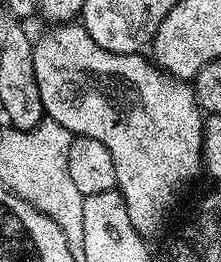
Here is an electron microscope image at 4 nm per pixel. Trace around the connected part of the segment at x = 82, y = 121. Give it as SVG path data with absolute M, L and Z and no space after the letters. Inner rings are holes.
M60 23L52 26L55 27L43 33L39 38L37 36L33 44L33 70L34 76L37 78L37 86L41 93L44 115L56 120L63 128L68 128L73 136L89 136L90 139L100 140L101 144L104 144L105 148L109 149L109 154L113 159L116 187L125 200L129 220L132 221L133 228L136 228L140 235L144 238L150 238L151 235L160 230L167 218L169 210L180 198L185 188L194 180L199 170L201 172L203 168L203 124L205 118L198 104L198 100L195 97L195 91L190 83L164 73L155 65L152 59L148 57L146 59L144 57L146 55L142 53L123 54L109 52L108 49L101 48L101 46L89 36L80 23Z

